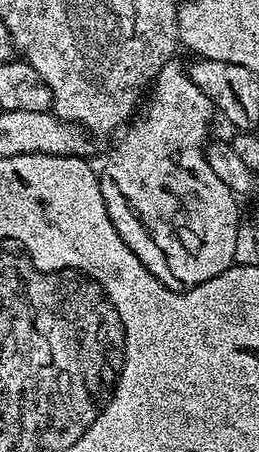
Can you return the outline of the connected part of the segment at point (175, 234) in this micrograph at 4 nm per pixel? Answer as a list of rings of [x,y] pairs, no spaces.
[[[178,60],[164,64],[164,68],[157,74],[149,87],[148,98],[149,94],[150,103],[147,104],[146,111],[144,111],[144,106],[141,113],[125,127],[124,133],[126,135],[119,140],[118,147],[111,152],[106,167],[101,167],[98,183],[104,196],[104,204],[108,208],[108,216],[112,220],[116,232],[120,232],[120,240],[124,240],[124,244],[128,244],[128,248],[132,248],[132,252],[136,252],[140,264],[144,264],[144,268],[148,268],[148,272],[152,272],[152,276],[156,276],[156,280],[160,280],[160,284],[164,284],[170,290],[191,290],[216,276],[220,276],[220,272],[224,272],[234,265],[236,232],[240,225],[240,219],[238,219],[239,199],[228,188],[228,184],[224,184],[224,180],[216,177],[216,172],[212,172],[212,167],[208,165],[205,148],[211,137],[210,117],[215,117],[216,111],[210,98],[204,96],[204,92],[200,92],[200,88],[196,88],[196,84],[189,76],[187,67],[185,65],[182,67]]]

